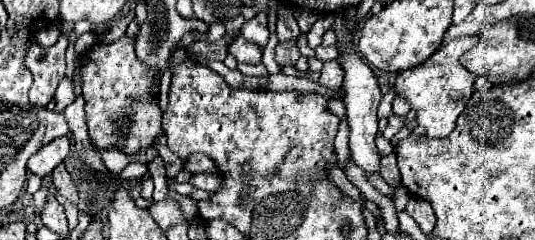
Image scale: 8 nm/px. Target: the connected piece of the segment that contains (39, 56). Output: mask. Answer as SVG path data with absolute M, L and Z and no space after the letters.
M60 34L58 42L52 48L42 48L34 44L26 56L26 66L34 76L34 84L30 88L30 104L46 106L56 92L58 82L66 74L66 48L68 36Z

